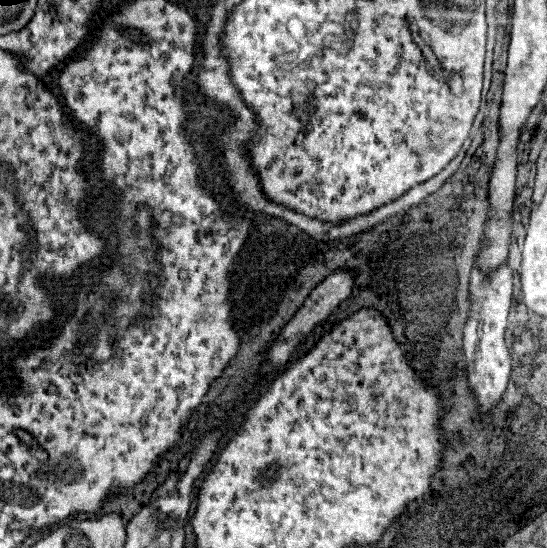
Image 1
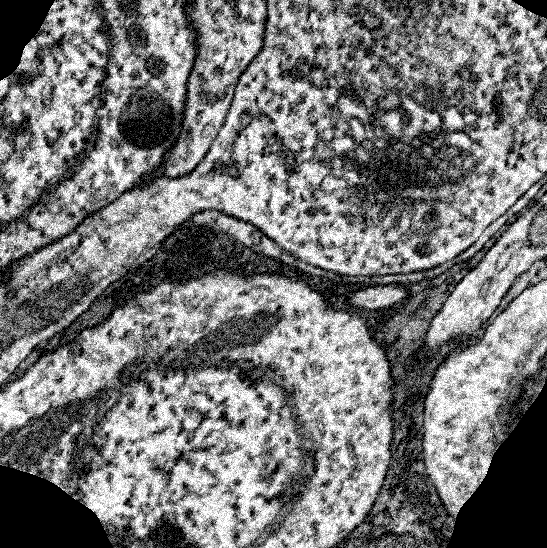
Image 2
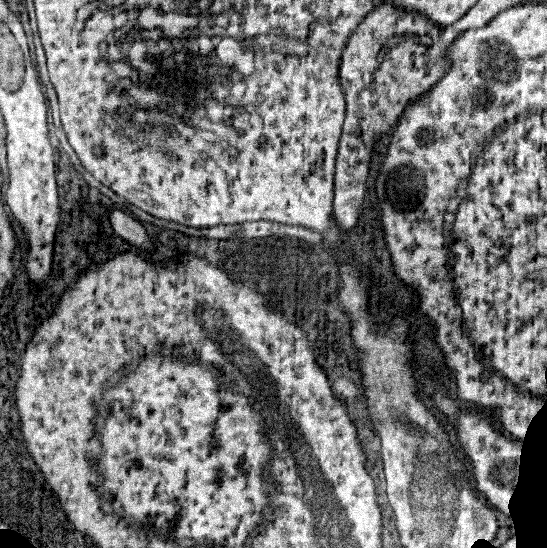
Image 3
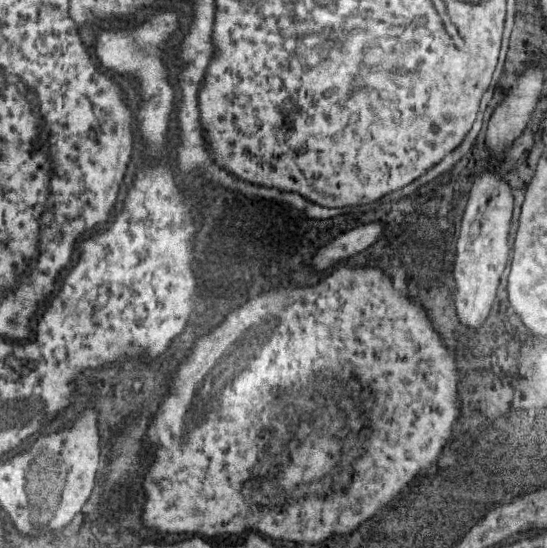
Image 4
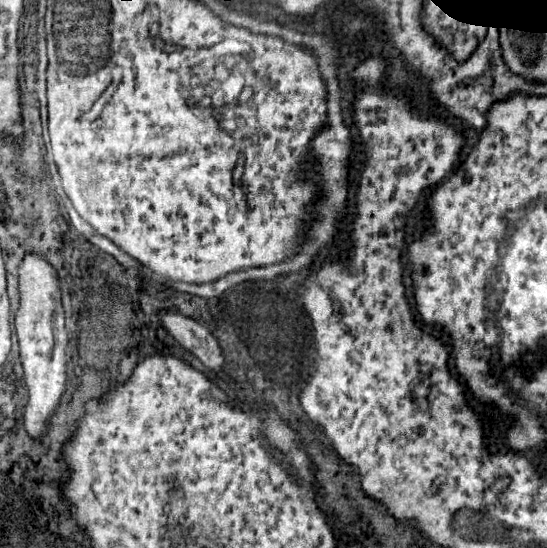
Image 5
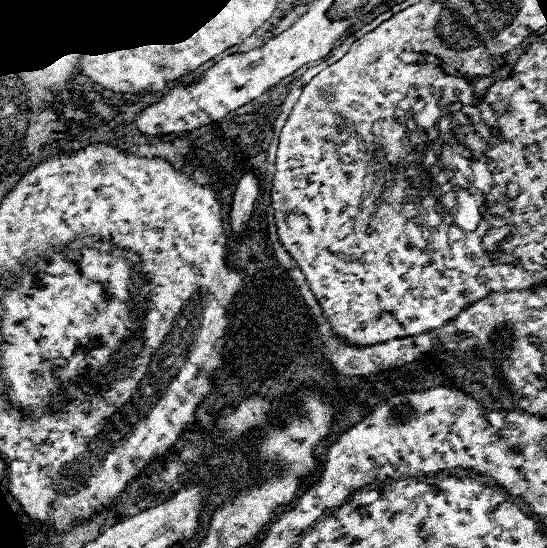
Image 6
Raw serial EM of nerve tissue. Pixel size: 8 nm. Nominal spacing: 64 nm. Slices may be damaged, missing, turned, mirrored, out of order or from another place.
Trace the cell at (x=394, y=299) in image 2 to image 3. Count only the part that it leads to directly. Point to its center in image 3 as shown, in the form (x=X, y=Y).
(x=125, y=228)

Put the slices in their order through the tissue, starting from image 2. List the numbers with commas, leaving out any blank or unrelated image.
2, 3, 6, 4, 5, 1

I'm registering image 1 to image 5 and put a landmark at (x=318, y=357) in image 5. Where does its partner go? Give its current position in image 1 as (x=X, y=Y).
(x=213, y=304)

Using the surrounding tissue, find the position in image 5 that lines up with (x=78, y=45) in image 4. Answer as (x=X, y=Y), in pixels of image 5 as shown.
(x=465, y=155)

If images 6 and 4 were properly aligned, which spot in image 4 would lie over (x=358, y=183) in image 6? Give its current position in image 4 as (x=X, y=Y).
(x=354, y=117)

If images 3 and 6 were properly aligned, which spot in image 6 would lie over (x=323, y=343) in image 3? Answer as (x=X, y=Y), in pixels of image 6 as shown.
(x=227, y=404)

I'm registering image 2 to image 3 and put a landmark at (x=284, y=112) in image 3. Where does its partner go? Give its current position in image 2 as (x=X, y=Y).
(x=288, y=119)

